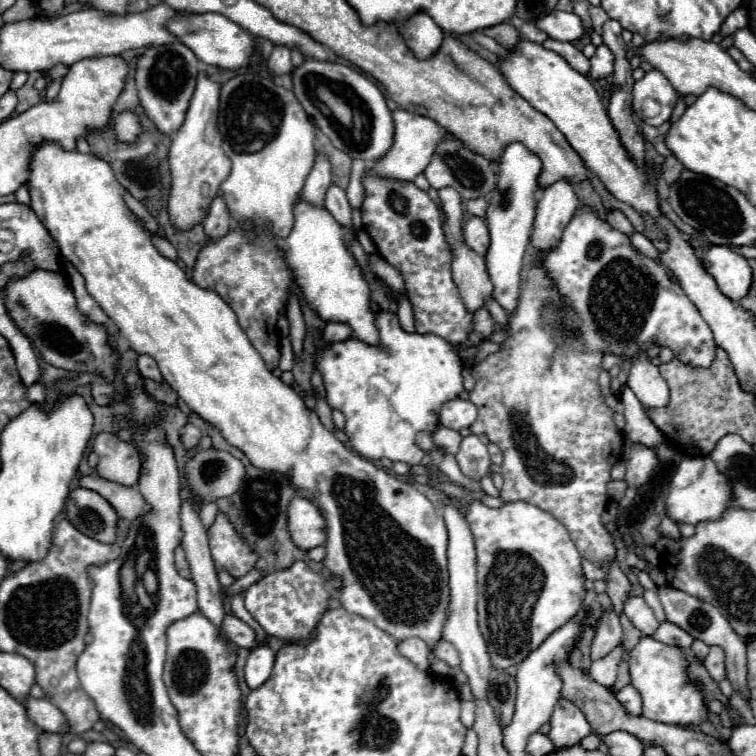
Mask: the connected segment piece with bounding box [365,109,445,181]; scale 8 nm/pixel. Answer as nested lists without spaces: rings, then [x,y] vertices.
[[[405,109],[393,111],[393,123],[395,123],[395,137],[393,137],[391,149],[379,161],[373,161],[373,165],[365,173],[377,175],[383,179],[393,179],[393,181],[413,181],[429,165],[429,161],[435,153],[435,147],[445,137],[445,131],[433,119],[415,115]]]

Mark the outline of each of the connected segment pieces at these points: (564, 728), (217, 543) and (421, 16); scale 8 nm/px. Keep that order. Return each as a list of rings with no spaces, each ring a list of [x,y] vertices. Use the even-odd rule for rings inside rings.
[[[567,699],[557,701],[549,723],[551,723],[549,737],[555,745],[555,749],[577,745],[583,737],[587,737],[591,733],[591,725],[587,723],[581,709],[575,707]]]
[[[217,511],[213,525],[207,529],[207,537],[215,571],[227,571],[233,579],[241,579],[255,567],[255,561],[259,559],[255,545],[239,537],[239,531],[231,525],[227,513]]]
[[[423,11],[411,15],[401,23],[401,35],[405,37],[409,49],[421,59],[431,57],[441,47],[443,41],[443,31]]]

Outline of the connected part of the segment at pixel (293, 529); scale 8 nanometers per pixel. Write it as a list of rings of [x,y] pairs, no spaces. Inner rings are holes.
[[[295,497],[289,505],[287,515],[289,515],[289,533],[301,549],[309,551],[325,543],[327,539],[325,517],[309,499]]]

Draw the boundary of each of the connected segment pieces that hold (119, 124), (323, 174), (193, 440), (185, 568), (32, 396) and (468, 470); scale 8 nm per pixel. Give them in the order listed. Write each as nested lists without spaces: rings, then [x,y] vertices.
[[[131,111],[127,113],[121,113],[115,117],[115,133],[117,133],[117,139],[125,141],[125,143],[133,143],[137,139],[137,135],[141,133],[141,125],[139,125],[139,117]]]
[[[317,155],[311,173],[307,175],[307,181],[303,185],[303,199],[313,205],[323,205],[325,191],[331,185],[331,165],[327,157]]]
[[[187,423],[187,425],[181,429],[181,441],[183,441],[183,447],[185,447],[185,449],[197,445],[199,439],[201,439],[201,431],[199,431],[195,425]]]
[[[177,547],[175,549],[175,567],[177,567],[177,571],[183,575],[183,577],[191,577],[191,573],[189,573],[189,565],[187,565],[187,559],[185,559],[185,551],[183,551],[183,547]]]
[[[33,383],[31,387],[27,387],[27,399],[31,403],[43,403],[45,401],[45,387],[43,387],[43,383]]]
[[[467,435],[461,441],[461,447],[459,447],[459,453],[455,455],[455,459],[457,459],[463,475],[467,475],[467,477],[483,479],[485,475],[489,475],[489,467],[491,467],[489,453],[477,435]]]

